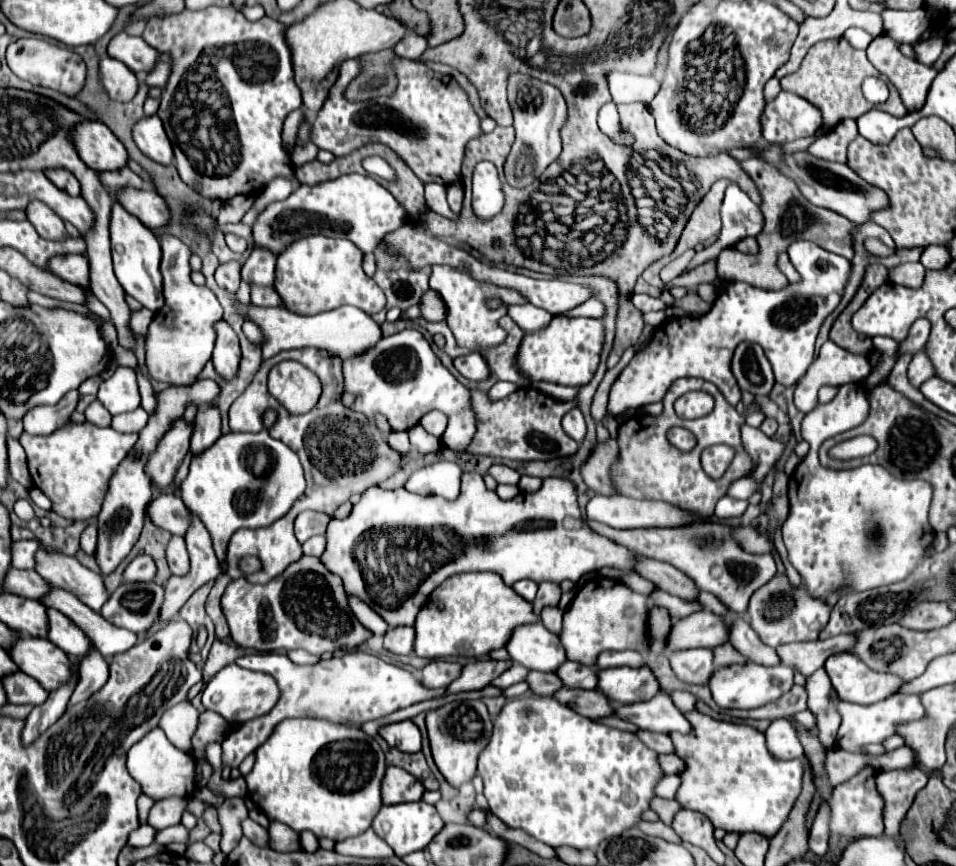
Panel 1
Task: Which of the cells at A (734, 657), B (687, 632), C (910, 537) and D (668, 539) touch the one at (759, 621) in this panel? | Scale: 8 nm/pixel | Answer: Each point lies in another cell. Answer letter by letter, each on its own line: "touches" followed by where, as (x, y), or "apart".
A: apart
B: apart
C: touches (811, 593)
D: touches (754, 592)

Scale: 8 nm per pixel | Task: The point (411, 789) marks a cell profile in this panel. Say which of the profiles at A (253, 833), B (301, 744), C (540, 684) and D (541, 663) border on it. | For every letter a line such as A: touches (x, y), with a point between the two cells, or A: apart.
A: apart
B: touches (380, 786)
C: apart
D: apart

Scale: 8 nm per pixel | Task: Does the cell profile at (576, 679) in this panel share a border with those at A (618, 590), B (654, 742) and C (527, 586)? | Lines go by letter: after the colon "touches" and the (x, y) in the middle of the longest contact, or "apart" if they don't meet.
A: touches (582, 664)
B: apart
C: apart

